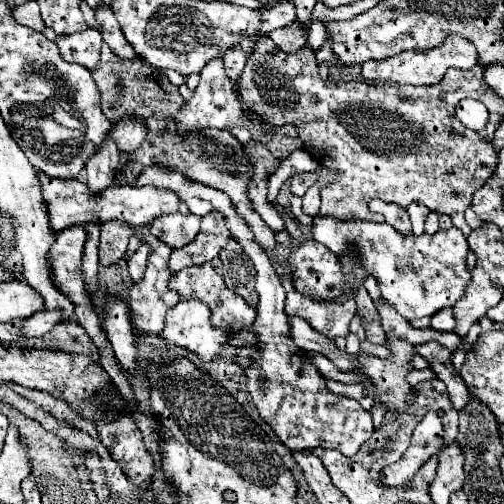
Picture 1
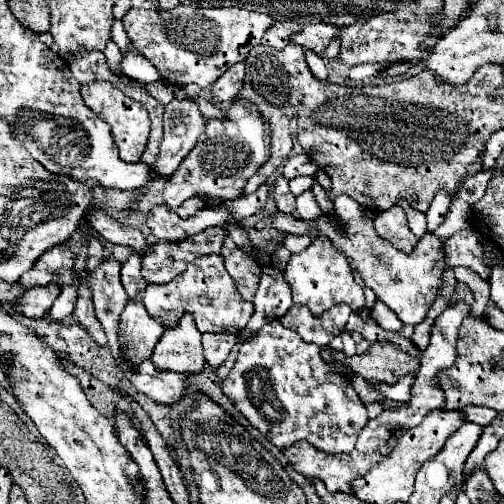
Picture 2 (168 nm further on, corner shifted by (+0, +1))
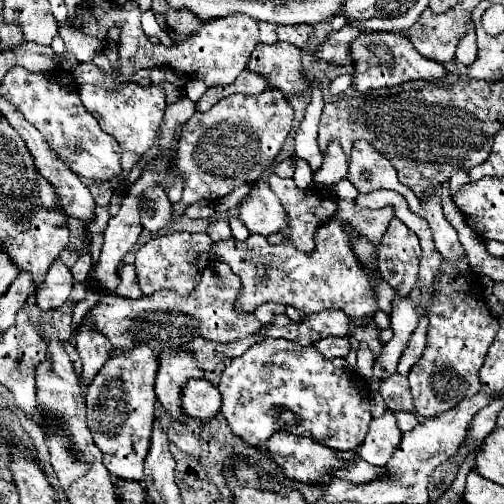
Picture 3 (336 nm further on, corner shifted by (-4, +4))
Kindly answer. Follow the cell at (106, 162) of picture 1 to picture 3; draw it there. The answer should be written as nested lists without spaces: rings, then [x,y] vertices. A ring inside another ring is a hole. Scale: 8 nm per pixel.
[[[89,316],[83,320],[83,324],[77,328],[75,332],[75,348],[79,352],[83,370],[81,370],[81,390],[91,384],[91,380],[95,378],[95,374],[101,370],[101,366],[107,362],[107,358],[111,356],[113,346],[109,344],[109,340],[101,334],[97,334],[91,328]]]

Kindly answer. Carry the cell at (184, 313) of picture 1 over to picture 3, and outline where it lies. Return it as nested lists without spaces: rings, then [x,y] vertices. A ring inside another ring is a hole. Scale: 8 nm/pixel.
[[[183,348],[161,352],[163,360],[159,364],[155,392],[157,392],[157,400],[161,402],[161,406],[177,422],[185,422],[185,412],[181,408],[183,386],[191,378],[203,378],[203,370],[197,368],[197,360],[191,356],[193,354],[189,354]]]

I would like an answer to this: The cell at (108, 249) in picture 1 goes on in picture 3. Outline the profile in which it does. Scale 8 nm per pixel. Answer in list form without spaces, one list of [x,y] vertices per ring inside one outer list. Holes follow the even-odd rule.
[[[83,254],[83,256],[75,262],[75,266],[71,268],[73,280],[75,280],[75,282],[83,282],[83,280],[87,278],[89,270],[91,270],[91,256],[89,256],[89,254]]]

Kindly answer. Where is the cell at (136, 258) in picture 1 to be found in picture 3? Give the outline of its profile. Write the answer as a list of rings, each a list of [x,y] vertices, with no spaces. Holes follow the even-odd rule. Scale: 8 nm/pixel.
[[[123,264],[119,268],[119,286],[115,288],[115,294],[121,298],[139,298],[143,296],[137,284],[137,274],[133,264]]]

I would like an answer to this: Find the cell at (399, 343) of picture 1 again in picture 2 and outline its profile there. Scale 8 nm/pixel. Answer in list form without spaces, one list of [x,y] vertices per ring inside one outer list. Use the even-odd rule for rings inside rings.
[[[375,301],[373,309],[371,309],[371,317],[387,331],[401,331],[403,329],[403,321],[399,321],[399,317],[395,317],[395,311],[391,311],[387,305],[383,305],[383,301]]]

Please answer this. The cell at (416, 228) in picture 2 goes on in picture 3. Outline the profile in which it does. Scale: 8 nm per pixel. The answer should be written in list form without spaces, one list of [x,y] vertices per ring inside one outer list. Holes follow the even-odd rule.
[[[375,190],[371,194],[359,194],[357,206],[361,208],[393,206],[395,216],[419,238],[419,244],[421,244],[419,306],[429,318],[429,332],[427,332],[427,346],[421,358],[411,368],[407,378],[411,384],[415,412],[425,418],[443,414],[451,410],[453,406],[457,406],[459,400],[471,398],[473,394],[481,390],[477,372],[483,366],[483,360],[487,356],[491,342],[495,340],[499,322],[491,316],[491,312],[485,306],[483,284],[479,282],[479,278],[471,278],[475,274],[461,274],[451,262],[443,260],[443,256],[437,252],[433,244],[429,224],[407,208],[405,198],[399,198],[399,194],[391,190]]]

